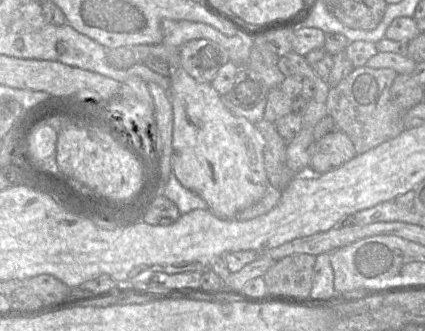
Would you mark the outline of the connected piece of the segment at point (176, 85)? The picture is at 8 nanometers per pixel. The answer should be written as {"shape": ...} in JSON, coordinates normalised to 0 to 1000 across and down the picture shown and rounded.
{"shape":[[[428,202],[402,205],[393,278],[409,344],[405,520],[433,565],[475,595],[506,650],[548,662],[558,640],[607,610],[628,577],[616,408],[581,356],[555,350],[529,320],[527,293],[494,248],[464,245]]]}

